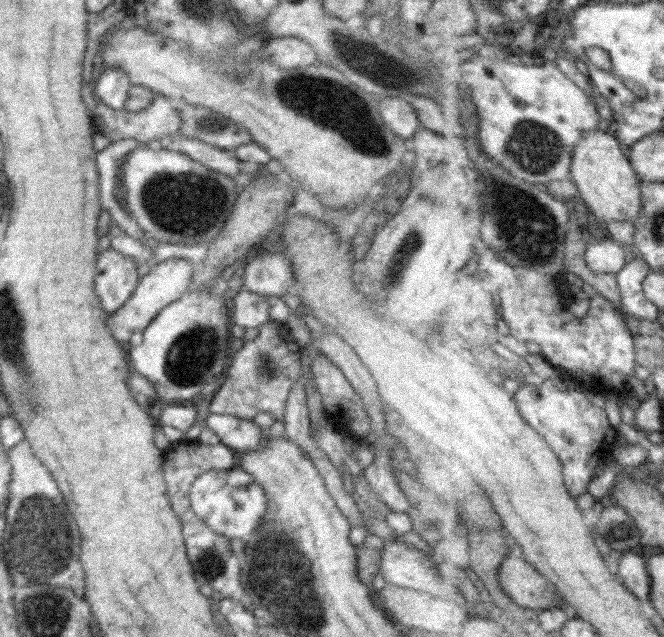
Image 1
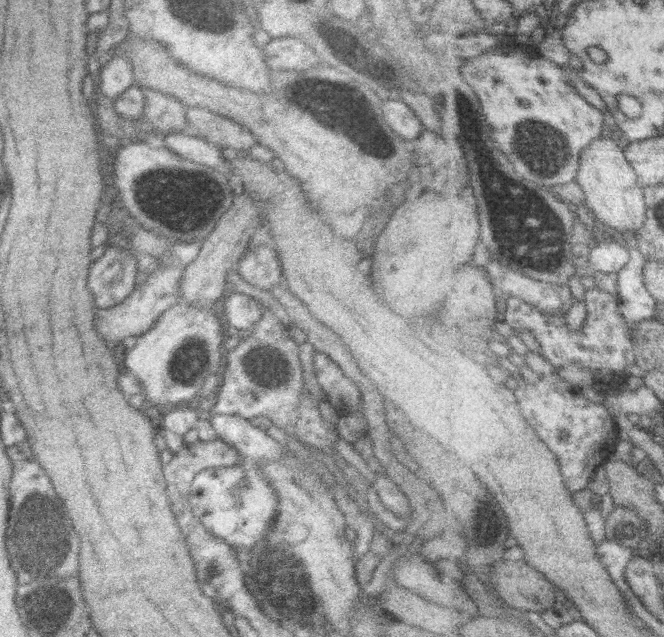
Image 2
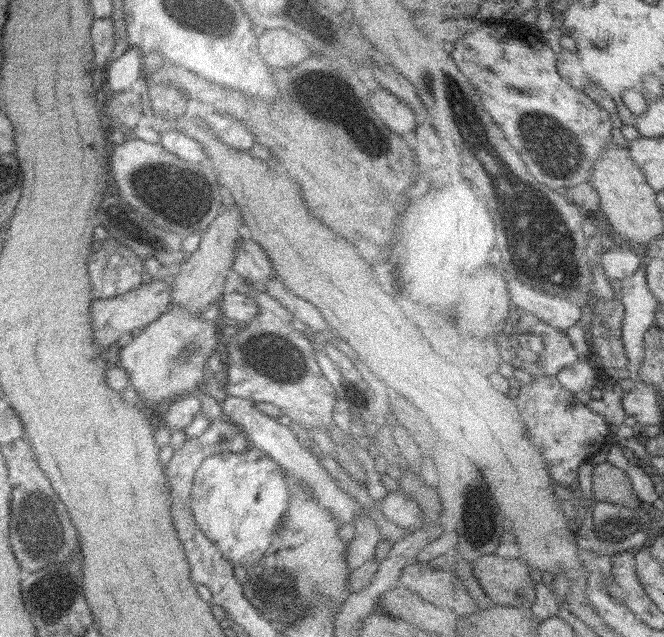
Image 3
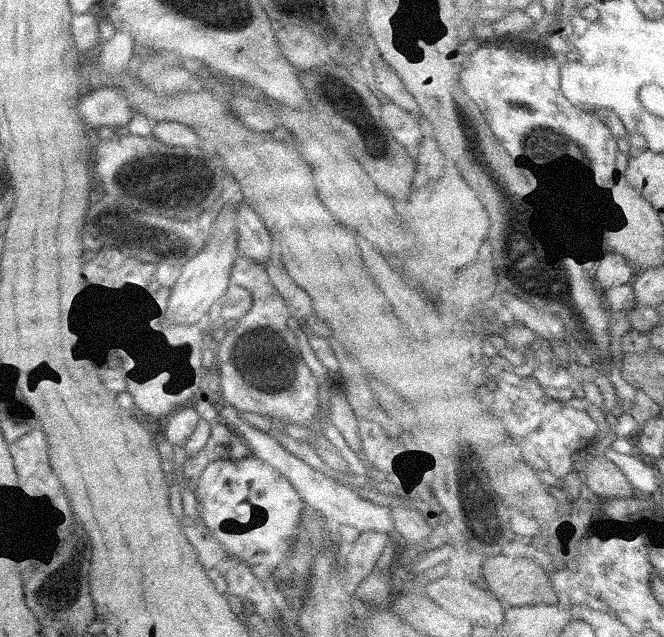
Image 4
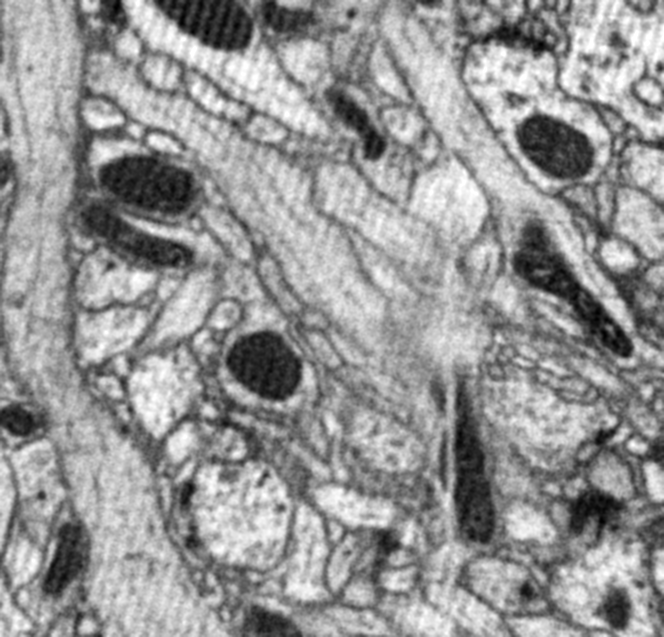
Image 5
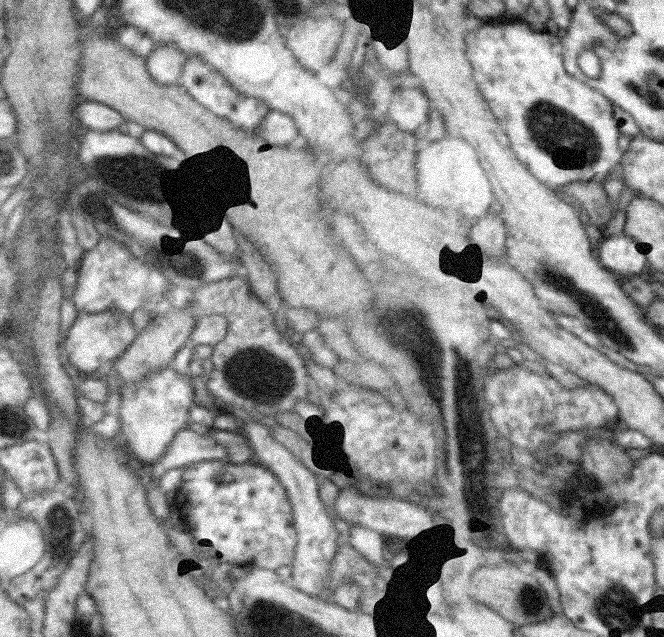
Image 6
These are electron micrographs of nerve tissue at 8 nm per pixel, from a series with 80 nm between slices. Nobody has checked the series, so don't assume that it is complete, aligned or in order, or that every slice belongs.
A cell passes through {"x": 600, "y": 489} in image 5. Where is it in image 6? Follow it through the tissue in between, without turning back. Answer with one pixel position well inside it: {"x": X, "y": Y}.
{"x": 605, "y": 463}

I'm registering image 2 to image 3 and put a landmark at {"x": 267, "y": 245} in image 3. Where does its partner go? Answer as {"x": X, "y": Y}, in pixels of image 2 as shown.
{"x": 268, "y": 239}

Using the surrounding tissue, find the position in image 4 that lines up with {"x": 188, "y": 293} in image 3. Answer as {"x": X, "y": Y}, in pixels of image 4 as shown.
{"x": 193, "y": 289}

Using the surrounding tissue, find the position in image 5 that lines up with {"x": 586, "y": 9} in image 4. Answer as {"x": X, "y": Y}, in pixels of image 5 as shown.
{"x": 580, "y": 3}

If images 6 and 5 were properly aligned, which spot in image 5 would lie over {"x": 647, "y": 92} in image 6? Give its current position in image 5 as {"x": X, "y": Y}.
{"x": 642, "y": 103}

